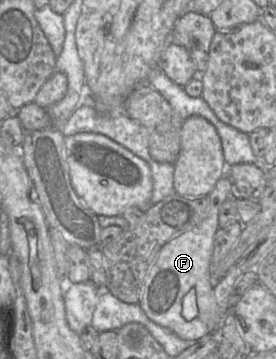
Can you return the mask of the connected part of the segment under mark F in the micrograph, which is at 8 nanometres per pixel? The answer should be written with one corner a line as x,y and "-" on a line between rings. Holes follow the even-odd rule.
223,175
208,194
209,206
205,219
199,225
168,241
161,247
148,270
143,284
138,304
141,306
144,313
150,320
171,330
183,340
196,341
205,335
214,334
216,331
220,330
223,324
224,316
220,315
220,311
215,301
213,287
210,283
209,267
213,252
214,235
219,229
219,209
228,198
233,198
230,191
231,183
227,176
-
190,290
194,290
195,294
195,315
189,315
183,310
183,298

